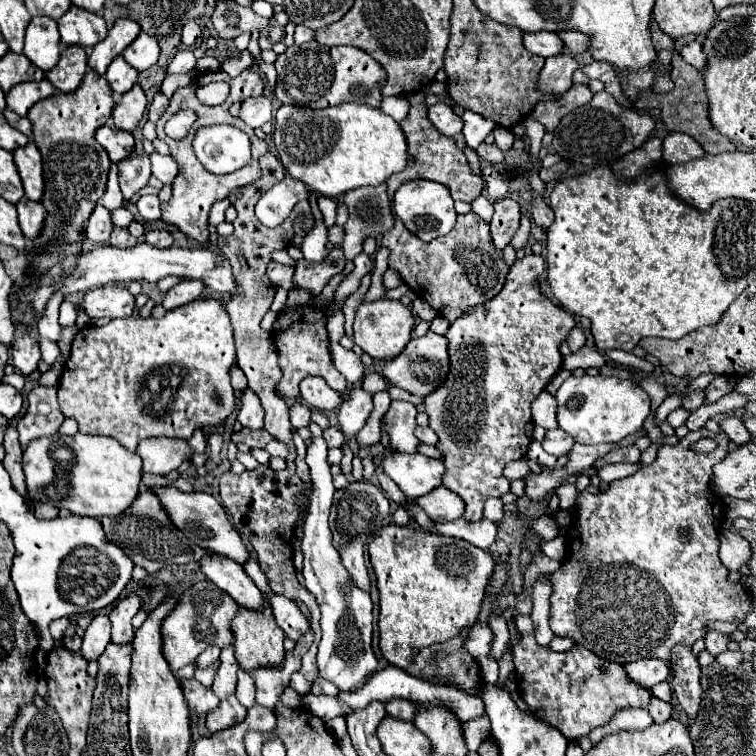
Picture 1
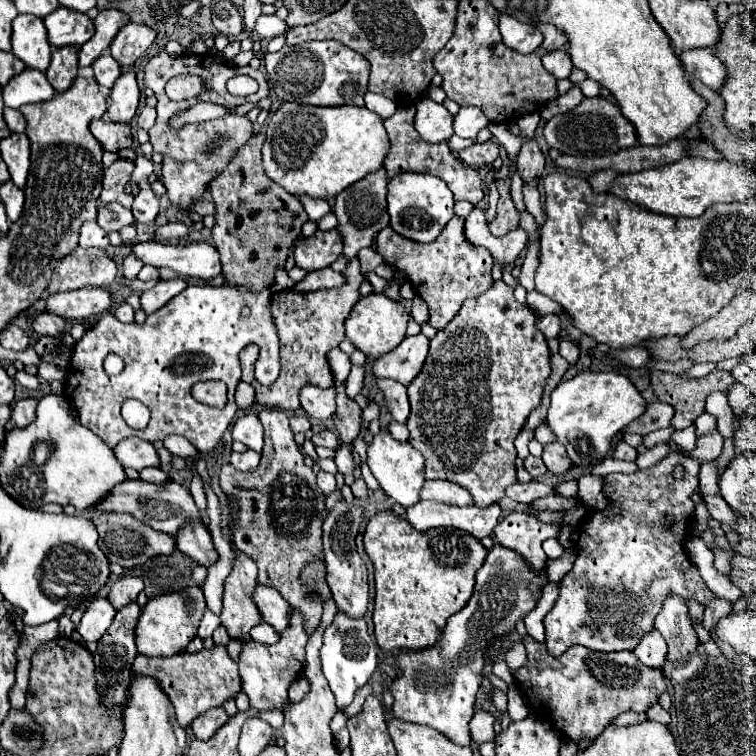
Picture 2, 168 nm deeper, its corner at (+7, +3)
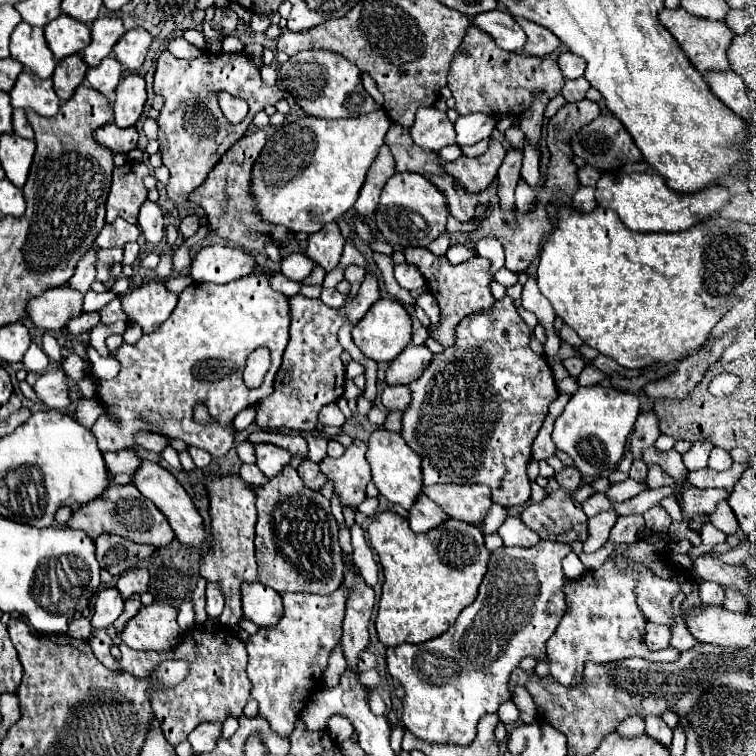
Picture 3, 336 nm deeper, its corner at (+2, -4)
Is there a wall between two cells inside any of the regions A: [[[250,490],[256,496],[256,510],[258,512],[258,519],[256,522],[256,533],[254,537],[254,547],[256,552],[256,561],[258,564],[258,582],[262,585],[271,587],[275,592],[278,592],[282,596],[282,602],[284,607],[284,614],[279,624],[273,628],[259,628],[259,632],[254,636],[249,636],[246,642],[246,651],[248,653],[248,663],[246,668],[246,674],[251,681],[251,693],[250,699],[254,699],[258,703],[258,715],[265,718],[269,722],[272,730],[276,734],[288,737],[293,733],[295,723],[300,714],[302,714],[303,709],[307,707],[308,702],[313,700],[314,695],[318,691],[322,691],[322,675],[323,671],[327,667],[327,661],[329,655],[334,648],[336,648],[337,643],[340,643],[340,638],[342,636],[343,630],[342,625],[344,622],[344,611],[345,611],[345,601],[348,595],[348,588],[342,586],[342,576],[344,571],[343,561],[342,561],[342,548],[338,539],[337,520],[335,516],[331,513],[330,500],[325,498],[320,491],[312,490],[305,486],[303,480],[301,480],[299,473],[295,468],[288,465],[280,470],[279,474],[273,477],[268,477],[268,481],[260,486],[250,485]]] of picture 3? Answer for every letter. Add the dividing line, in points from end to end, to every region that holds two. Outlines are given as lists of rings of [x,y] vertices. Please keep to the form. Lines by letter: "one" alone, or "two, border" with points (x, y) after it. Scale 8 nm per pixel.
A: two, border (341, 586), (330, 593), (322, 595), (299, 591), (285, 592), (280, 595)

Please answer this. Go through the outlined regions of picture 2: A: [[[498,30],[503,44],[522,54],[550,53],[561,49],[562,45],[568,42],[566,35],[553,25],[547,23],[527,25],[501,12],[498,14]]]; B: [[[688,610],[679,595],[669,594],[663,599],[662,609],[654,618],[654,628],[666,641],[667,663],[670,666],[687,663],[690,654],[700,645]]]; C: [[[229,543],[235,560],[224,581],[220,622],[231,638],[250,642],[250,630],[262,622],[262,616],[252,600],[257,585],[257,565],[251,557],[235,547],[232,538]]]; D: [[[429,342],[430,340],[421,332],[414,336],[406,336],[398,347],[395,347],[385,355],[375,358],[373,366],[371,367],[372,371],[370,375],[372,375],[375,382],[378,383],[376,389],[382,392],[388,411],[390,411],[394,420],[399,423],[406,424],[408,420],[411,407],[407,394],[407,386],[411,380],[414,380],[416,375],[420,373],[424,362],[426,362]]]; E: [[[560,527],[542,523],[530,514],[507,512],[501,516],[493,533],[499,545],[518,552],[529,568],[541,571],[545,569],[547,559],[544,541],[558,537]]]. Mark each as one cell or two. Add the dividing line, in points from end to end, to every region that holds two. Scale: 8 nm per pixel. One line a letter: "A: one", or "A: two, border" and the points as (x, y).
A: two, border (535, 26), (535, 29), (542, 36), (542, 40), (538, 45), (538, 51)
B: one
C: one
D: two, border (375, 379), (377, 377), (394, 378), (406, 386)
E: one

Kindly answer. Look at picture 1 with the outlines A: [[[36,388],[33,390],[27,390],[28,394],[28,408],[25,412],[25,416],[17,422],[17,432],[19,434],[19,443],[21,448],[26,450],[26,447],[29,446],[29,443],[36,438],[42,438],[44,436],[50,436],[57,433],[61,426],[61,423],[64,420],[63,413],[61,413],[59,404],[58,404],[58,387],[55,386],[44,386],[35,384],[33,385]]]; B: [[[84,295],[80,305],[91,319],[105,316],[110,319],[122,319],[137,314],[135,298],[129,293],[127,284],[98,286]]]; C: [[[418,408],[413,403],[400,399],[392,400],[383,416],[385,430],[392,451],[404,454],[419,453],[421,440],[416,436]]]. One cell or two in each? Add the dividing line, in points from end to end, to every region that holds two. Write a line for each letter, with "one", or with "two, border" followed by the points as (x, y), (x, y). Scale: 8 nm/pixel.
A: one
B: one
C: one

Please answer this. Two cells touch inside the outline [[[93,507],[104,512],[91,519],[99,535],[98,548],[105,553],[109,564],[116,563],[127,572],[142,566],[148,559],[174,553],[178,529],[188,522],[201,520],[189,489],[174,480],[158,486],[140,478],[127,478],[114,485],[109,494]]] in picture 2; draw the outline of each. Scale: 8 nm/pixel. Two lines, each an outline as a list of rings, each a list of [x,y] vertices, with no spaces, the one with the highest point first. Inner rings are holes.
[[[127,478],[122,483],[114,485],[109,494],[93,507],[104,513],[130,514],[148,527],[173,536],[176,536],[178,529],[188,522],[201,520],[198,507],[190,495],[189,489],[174,480],[158,486],[141,481],[140,478],[135,480]]]
[[[100,513],[91,520],[98,531],[98,548],[105,553],[109,564],[116,563],[127,572],[131,568],[142,566],[148,559],[158,555],[171,555],[176,550],[175,536],[156,531],[130,514]]]

